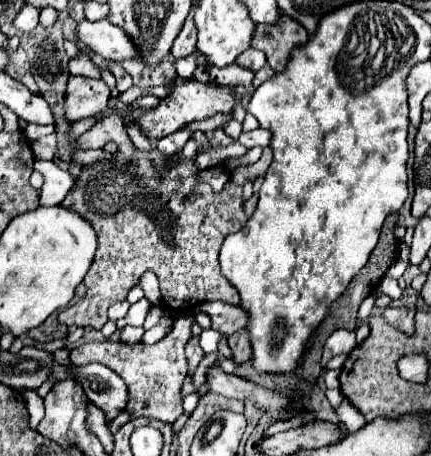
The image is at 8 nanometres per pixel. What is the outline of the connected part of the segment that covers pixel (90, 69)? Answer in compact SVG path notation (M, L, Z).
M80 51L76 57L70 59L70 73L84 75L84 77L100 77L98 67L92 63L92 59L86 51Z

